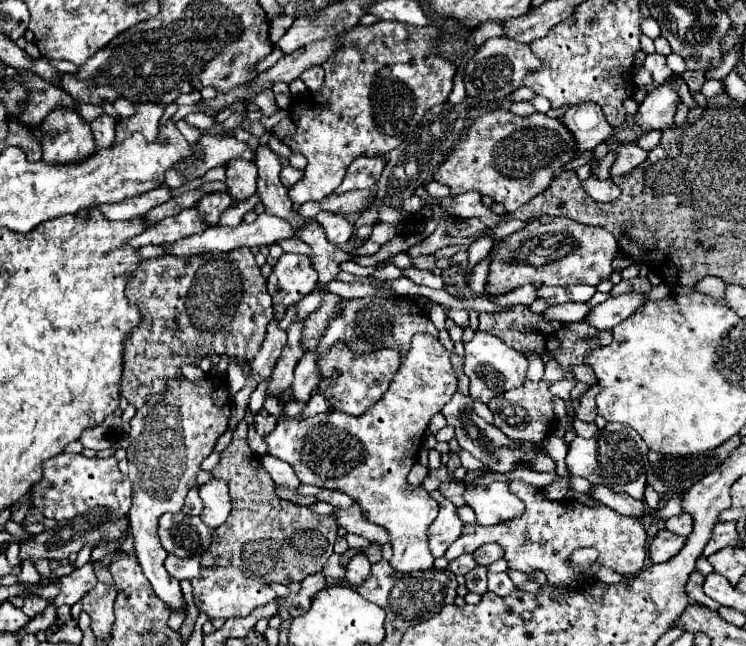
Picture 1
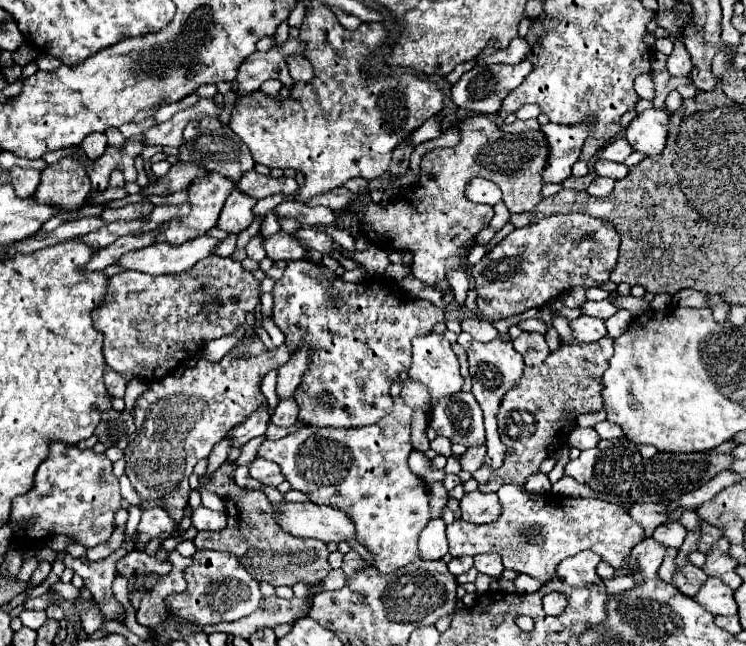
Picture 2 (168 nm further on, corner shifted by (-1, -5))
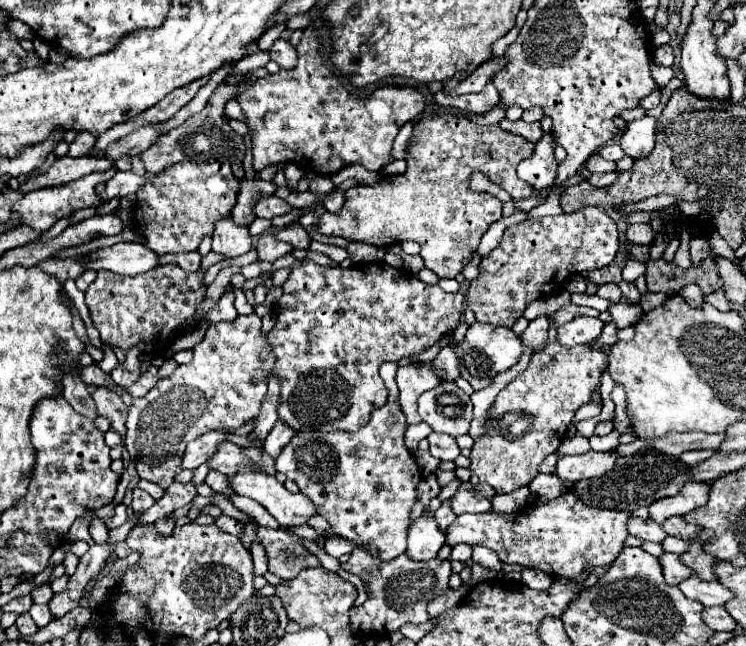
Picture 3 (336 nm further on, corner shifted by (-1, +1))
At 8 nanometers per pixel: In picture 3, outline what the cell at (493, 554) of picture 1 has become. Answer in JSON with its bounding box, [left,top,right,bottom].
[473,546,501,570]

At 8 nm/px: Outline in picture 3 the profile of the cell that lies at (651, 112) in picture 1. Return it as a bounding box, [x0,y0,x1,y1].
[621,116,655,160]

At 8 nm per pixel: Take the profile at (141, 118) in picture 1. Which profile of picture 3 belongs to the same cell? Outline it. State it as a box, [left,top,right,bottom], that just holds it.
[21,156,113,194]

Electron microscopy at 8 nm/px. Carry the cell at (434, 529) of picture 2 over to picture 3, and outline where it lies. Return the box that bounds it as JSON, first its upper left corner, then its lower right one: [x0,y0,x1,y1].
[405,516,445,562]

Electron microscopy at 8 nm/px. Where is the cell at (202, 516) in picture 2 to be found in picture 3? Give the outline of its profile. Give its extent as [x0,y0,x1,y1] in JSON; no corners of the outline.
[215,516,245,538]

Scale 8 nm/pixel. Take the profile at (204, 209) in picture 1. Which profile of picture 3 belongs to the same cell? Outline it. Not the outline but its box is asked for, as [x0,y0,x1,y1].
[131,160,239,254]

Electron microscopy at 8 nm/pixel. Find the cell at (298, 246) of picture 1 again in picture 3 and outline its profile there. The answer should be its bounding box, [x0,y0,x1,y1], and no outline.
[255,232,293,262]

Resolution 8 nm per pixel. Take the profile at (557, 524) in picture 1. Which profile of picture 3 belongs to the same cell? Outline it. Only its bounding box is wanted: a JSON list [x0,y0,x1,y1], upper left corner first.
[447,492,627,578]

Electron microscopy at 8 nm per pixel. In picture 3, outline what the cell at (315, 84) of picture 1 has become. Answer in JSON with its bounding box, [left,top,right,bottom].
[269,40,297,68]

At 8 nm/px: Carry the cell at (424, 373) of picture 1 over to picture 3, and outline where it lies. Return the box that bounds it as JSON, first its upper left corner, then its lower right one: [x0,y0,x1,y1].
[275,362,421,560]

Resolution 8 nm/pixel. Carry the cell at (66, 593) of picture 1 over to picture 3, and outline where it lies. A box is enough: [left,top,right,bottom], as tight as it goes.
[1,596,33,614]

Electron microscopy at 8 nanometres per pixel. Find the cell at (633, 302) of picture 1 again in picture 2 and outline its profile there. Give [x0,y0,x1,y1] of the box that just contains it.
[571,316,605,342]

